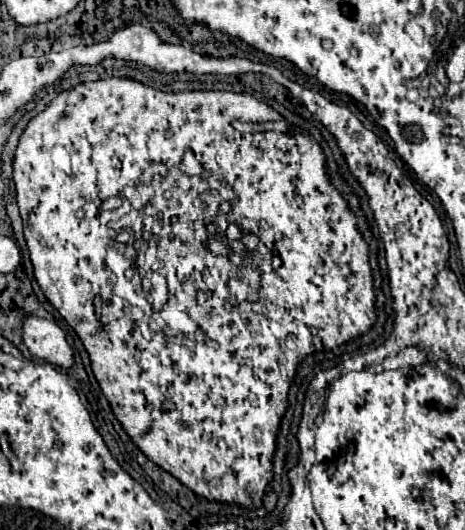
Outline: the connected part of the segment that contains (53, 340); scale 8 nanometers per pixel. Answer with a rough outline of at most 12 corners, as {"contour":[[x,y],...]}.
{"contour":[[28,316],[22,340],[36,358],[72,368],[72,348],[54,322]]}

